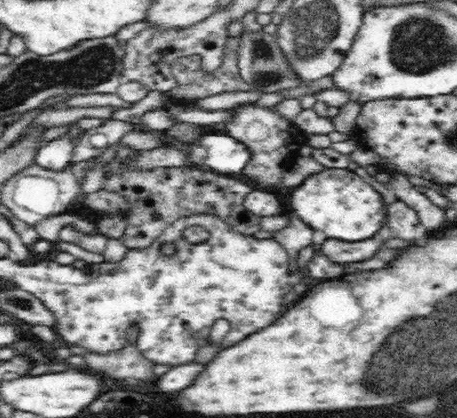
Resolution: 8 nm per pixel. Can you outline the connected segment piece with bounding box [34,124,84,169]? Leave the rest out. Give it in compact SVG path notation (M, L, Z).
M80 124L70 126L62 136L44 143L36 152L34 162L46 168L64 168L76 147L77 141L84 134L84 128Z

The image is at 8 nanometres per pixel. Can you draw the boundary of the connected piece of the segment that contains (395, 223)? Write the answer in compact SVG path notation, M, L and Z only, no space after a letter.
M396 202L394 206L388 208L386 226L396 238L402 238L402 240L416 240L427 234L414 210L402 202Z

